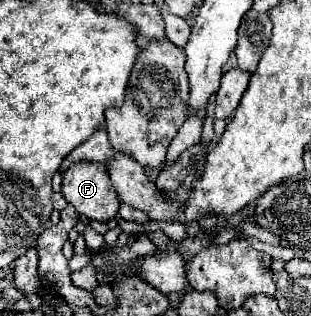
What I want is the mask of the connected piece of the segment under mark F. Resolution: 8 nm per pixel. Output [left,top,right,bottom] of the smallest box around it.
[63,163,119,223]

